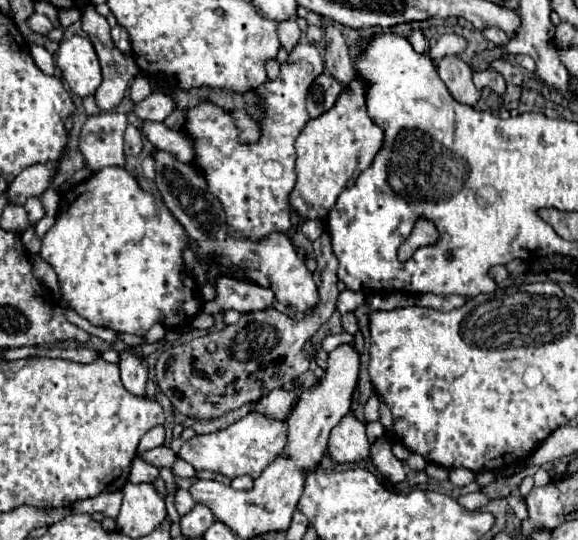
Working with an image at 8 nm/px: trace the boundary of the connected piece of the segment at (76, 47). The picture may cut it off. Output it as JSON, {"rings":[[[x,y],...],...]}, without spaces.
{"rings":[[[73,36],[59,44],[57,66],[69,88],[81,98],[93,96],[101,84],[99,60],[91,40],[85,36]]]}

